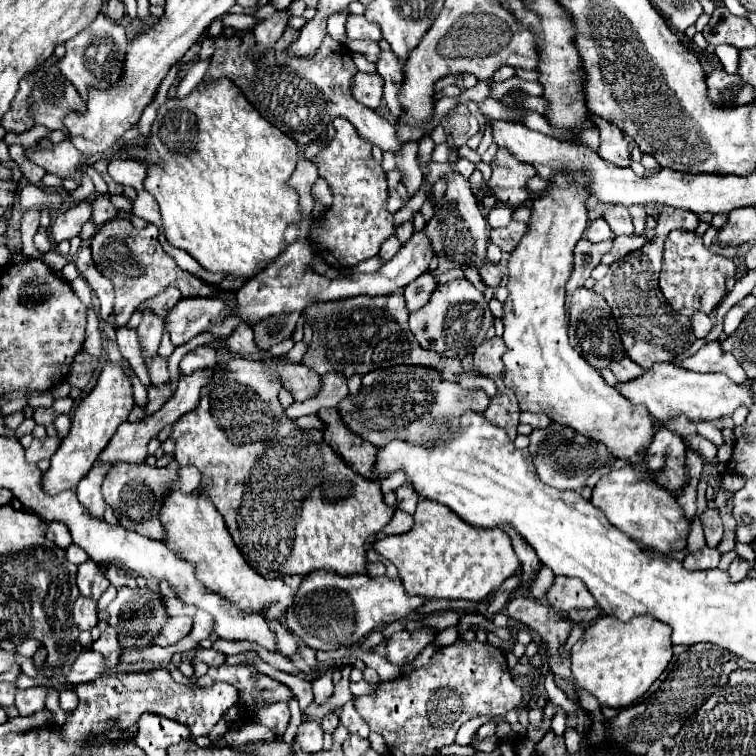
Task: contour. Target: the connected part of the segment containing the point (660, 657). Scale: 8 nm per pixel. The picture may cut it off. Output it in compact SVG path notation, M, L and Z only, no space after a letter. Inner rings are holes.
M602 615L572 647L572 675L578 685L590 691L600 703L622 709L632 705L650 689L668 667L672 655L668 625L654 621L654 617L618 621L610 615Z

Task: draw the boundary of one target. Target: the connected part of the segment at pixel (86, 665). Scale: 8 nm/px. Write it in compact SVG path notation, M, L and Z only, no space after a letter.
M86 649L86 651L82 651L82 653L76 657L74 665L64 673L64 677L66 677L66 681L68 681L70 685L80 685L80 683L92 681L94 677L98 677L98 675L102 675L102 673L106 673L106 671L108 671L108 667L106 667L104 661L98 657L98 653Z

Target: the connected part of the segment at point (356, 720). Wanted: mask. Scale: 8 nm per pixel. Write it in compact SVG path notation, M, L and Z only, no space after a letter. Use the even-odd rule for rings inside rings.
M354 697L344 705L344 711L342 711L342 717L340 719L342 719L342 723L346 723L346 729L350 733L358 733L360 737L368 737L370 729L364 723L364 719L356 713L356 709L354 709Z

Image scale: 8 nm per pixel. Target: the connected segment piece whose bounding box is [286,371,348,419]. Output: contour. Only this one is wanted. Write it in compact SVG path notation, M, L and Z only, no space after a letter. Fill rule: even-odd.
M330 371L324 375L322 379L322 389L316 397L304 401L304 403L294 403L286 409L286 415L292 419L298 419L302 415L314 415L318 413L318 409L326 407L332 409L338 405L338 401L342 401L342 397L348 395L348 387L346 387L346 377L340 371Z

